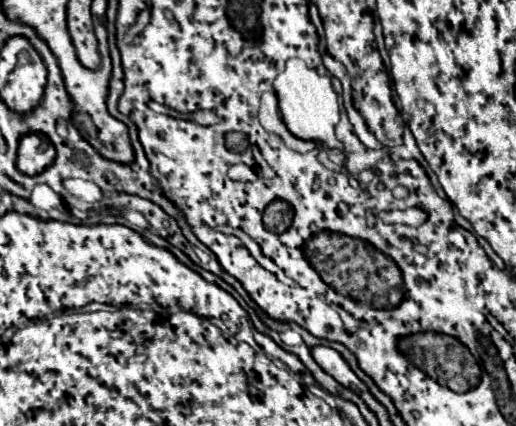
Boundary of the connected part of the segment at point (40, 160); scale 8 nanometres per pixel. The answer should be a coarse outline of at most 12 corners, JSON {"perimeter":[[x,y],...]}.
{"perimeter":[[44,135],[20,141],[16,165],[32,177],[54,163],[56,149]]}

